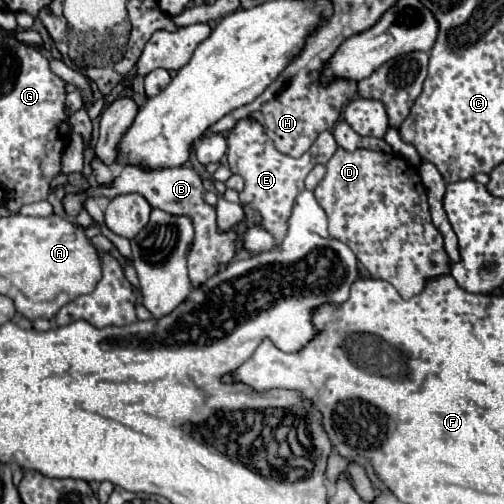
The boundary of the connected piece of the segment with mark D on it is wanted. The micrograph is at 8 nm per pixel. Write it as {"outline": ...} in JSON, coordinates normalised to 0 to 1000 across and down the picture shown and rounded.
{"outline":[[[671,294],[647,325],[647,349],[627,369],[623,389],[651,429],[651,460],[659,472],[687,480],[706,512],[726,528],[738,552],[758,552],[774,560],[798,591],[817,591],[841,575],[849,552],[893,540],[893,516],[881,496],[877,464],[861,452],[849,417],[849,389],[829,349],[829,337],[810,329],[798,310],[782,302],[742,302],[742,298],[702,298],[690,302]]]}

